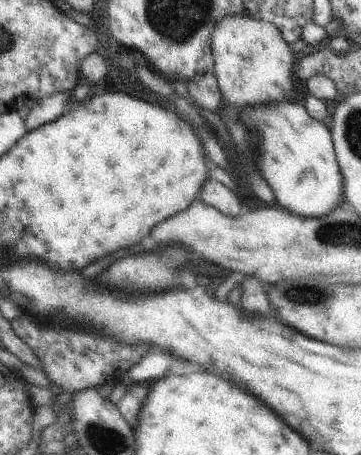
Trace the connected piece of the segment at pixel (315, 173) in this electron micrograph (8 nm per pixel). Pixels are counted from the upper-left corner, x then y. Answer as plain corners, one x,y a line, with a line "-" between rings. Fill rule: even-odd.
285,100
284,102
271,102
264,106
253,106
252,109
245,109
240,115
243,125
249,128
256,128
260,132
260,138
255,141
258,158
256,163
260,173
274,193
275,204
291,213
306,217
323,217
329,211
337,209
345,203
341,203
344,191
344,179
337,163
337,156
334,148
334,141
331,130
323,122
313,119
304,105

